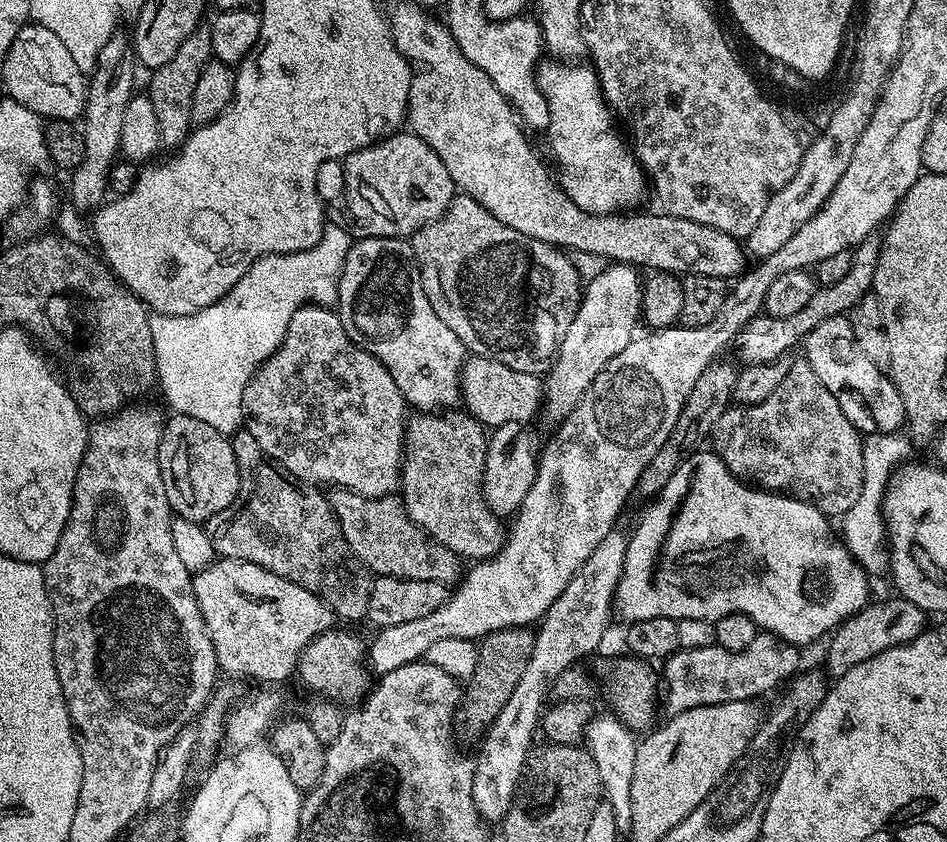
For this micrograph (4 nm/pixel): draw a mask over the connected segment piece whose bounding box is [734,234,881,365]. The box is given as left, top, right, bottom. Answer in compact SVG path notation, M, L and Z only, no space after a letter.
M873 234L864 239L861 244L856 245L852 252L852 265L846 278L834 282L834 286L819 286L816 289L814 298L806 302L797 314L790 314L787 318L778 318L761 314L755 316L739 333L734 341L734 349L740 355L739 363L765 364L777 360L779 356L785 356L795 345L801 345L805 337L818 326L818 322L826 322L826 318L843 316L852 311L853 306L864 296L872 292L874 282L874 270L878 266L878 254L880 253L879 235Z

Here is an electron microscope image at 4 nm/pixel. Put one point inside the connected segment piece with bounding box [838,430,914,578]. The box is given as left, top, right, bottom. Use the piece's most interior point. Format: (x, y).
(862, 528)

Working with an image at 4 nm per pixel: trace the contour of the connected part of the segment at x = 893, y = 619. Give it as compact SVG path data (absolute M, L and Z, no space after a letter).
M899 594L893 595L893 600L873 599L858 614L843 620L836 627L836 631L831 633L827 641L828 653L824 656L823 671L829 677L835 678L846 674L846 670L854 670L858 662L866 662L866 658L874 658L882 654L882 650L890 650L894 646L914 642L914 638L921 636L929 627L928 620L930 620L929 613L914 606L914 602L904 600Z

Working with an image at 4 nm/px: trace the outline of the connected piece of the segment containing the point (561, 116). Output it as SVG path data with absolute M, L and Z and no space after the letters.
M548 58L536 69L536 81L546 98L548 107L548 148L560 167L558 183L564 193L579 206L583 212L597 214L616 214L621 210L632 210L646 192L646 177L639 160L636 159L631 147L626 146L626 140L616 133L612 125L613 113L610 111L604 93L600 91L600 80L596 77L595 67L584 62L561 62Z

